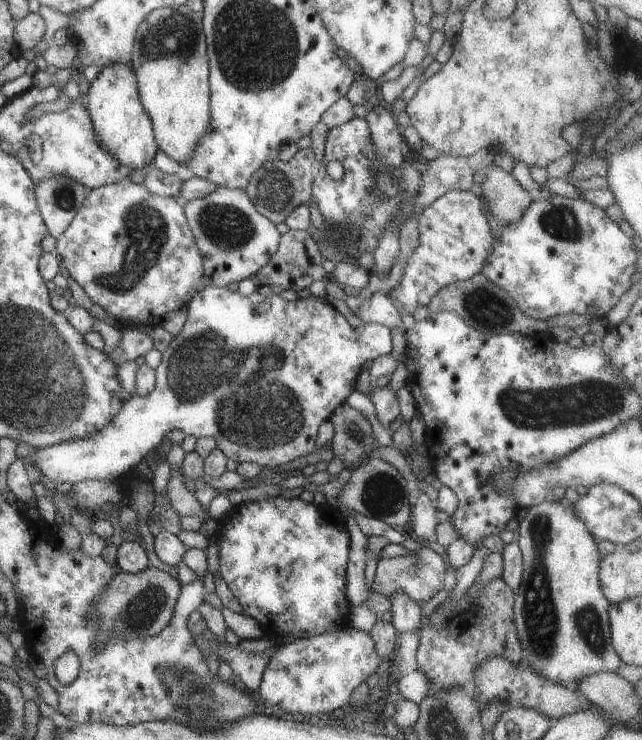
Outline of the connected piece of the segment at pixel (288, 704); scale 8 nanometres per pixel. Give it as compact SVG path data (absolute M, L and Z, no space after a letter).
M341 627L279 645L257 691L262 702L278 706L288 715L303 714L313 716L315 721L324 720L326 714L348 703L354 689L376 673L381 661L369 632Z

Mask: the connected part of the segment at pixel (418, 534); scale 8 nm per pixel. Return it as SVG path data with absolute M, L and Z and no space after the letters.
M420 491L418 502L411 508L411 519L409 523L409 532L416 539L426 543L436 540L436 526L439 520L436 518L437 508L431 503L431 499Z

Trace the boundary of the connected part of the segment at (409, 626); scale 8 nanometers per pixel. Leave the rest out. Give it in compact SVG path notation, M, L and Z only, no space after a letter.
M396 592L390 596L390 612L392 612L392 624L398 634L408 630L408 632L420 631L424 619L421 614L422 605L416 603L406 592Z

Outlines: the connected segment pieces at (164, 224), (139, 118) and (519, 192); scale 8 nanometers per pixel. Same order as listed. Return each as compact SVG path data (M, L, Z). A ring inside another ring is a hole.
M123 180L92 189L56 244L55 254L70 276L95 305L101 306L126 330L138 327L151 331L160 327L167 313L186 308L194 294L204 288L204 258L188 224L183 203L174 197L151 194L142 183Z
M110 64L100 70L88 90L88 114L97 142L129 170L153 164L158 152L152 122L142 107L136 76L130 65Z
M492 163L484 169L486 178L481 184L486 206L498 222L516 222L530 206L532 198L528 191L499 166Z

